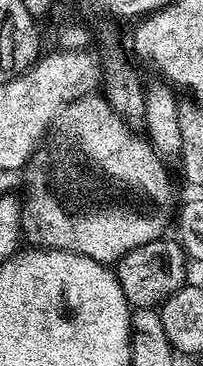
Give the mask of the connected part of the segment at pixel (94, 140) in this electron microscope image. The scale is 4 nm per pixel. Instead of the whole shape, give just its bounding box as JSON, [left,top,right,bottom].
[20,95,178,266]

